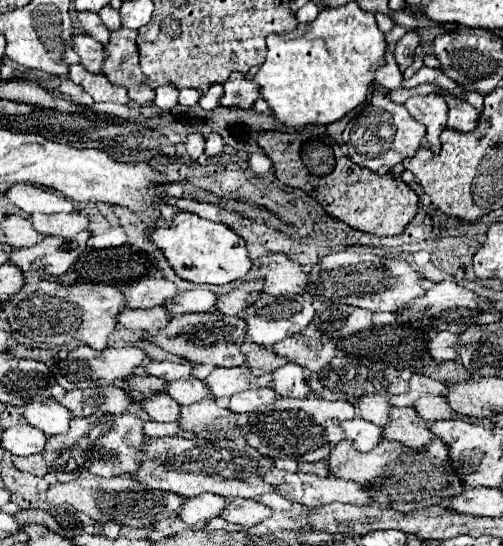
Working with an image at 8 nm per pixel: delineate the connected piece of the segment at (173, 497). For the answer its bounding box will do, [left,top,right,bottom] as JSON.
[48,473,186,527]

